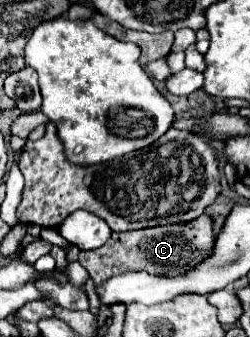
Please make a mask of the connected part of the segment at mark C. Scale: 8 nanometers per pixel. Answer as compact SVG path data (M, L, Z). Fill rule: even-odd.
M202 215L200 219L194 219L194 223L188 225L160 225L152 229L140 229L140 231L124 231L124 233L112 233L110 241L104 243L100 249L92 251L80 251L80 263L88 269L94 283L106 281L110 275L124 273L130 269L144 269L154 275L178 275L194 265L198 265L204 257L212 253L214 245L214 229L208 215Z

